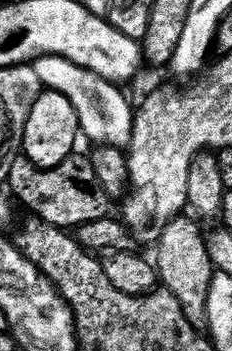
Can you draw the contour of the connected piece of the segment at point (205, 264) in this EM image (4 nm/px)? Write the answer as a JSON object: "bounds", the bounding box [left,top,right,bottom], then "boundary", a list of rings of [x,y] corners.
{"bounds":[154,215,214,331],"boundary":[[[181,215],[172,218],[165,225],[154,249],[154,264],[159,284],[167,293],[174,295],[178,303],[182,303],[182,315],[190,319],[194,328],[204,331],[208,328],[208,300],[214,266],[210,259],[205,230],[200,230],[201,222],[196,221],[191,221],[188,215]]]}

